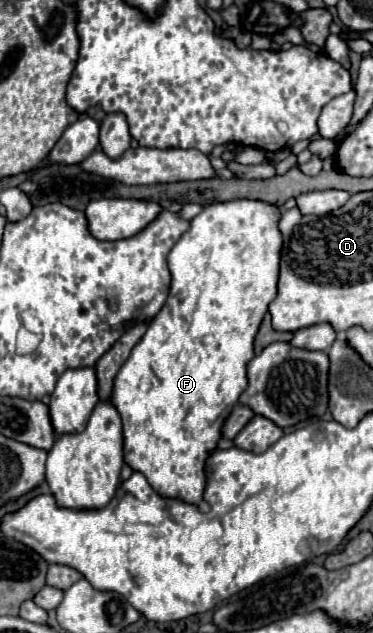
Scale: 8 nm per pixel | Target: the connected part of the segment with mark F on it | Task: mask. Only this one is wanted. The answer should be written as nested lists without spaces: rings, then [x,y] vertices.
[[[233,199],[227,203],[211,203],[201,209],[199,215],[195,215],[189,221],[189,229],[179,237],[175,247],[169,251],[167,265],[171,271],[171,287],[169,297],[163,305],[163,309],[151,319],[143,339],[133,347],[127,363],[121,367],[119,375],[115,377],[115,387],[111,395],[111,403],[117,407],[121,419],[123,419],[123,435],[125,435],[125,463],[147,477],[151,487],[159,491],[163,497],[177,497],[187,503],[199,505],[199,509],[207,511],[207,503],[203,501],[203,489],[205,489],[205,459],[209,453],[217,447],[217,441],[221,439],[221,427],[223,419],[231,413],[231,407],[237,405],[239,395],[247,389],[247,363],[253,357],[253,339],[257,335],[257,329],[263,321],[263,315],[267,313],[267,305],[277,295],[277,279],[279,279],[279,259],[281,259],[281,247],[283,247],[283,235],[279,231],[279,219],[281,219],[281,207],[273,203],[263,203],[259,199]]]

